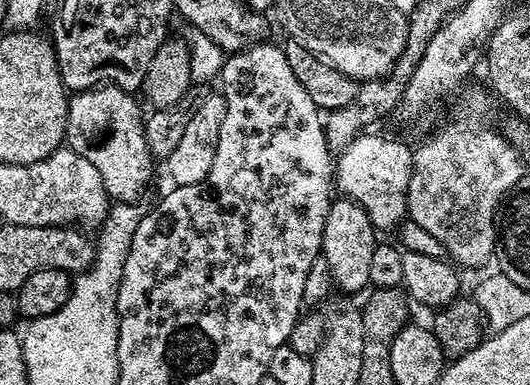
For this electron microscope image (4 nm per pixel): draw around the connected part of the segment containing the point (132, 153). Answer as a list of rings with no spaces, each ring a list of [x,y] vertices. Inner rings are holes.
[[[105,84],[97,89],[75,92],[69,98],[70,113],[74,116],[69,118],[65,144],[96,167],[106,185],[106,192],[117,202],[137,202],[138,196],[149,187],[156,165],[146,142],[144,112],[134,97],[137,96],[133,92],[118,85]],[[76,113],[86,113],[86,117],[76,117]]]

